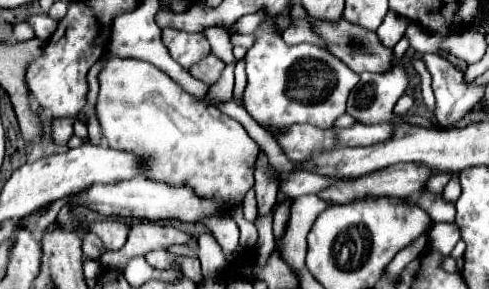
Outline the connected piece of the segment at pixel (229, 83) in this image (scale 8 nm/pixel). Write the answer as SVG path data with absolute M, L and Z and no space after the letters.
M233 66L223 68L219 82L215 82L215 86L211 86L209 92L205 94L205 98L201 98L199 102L217 106L217 104L223 104L227 100L233 100Z

